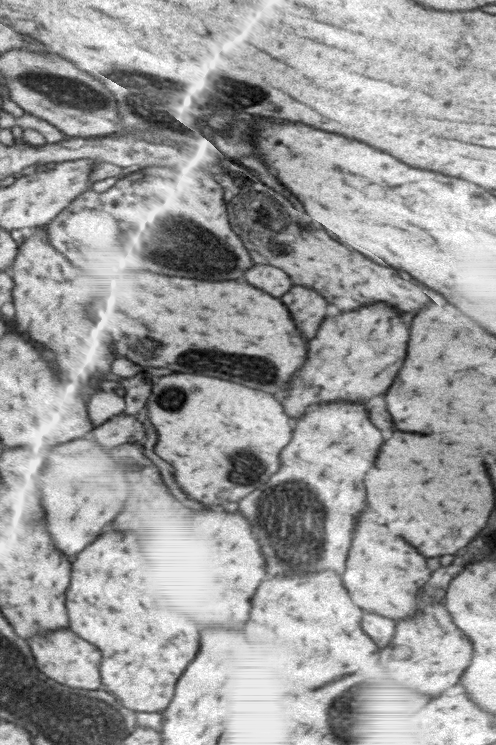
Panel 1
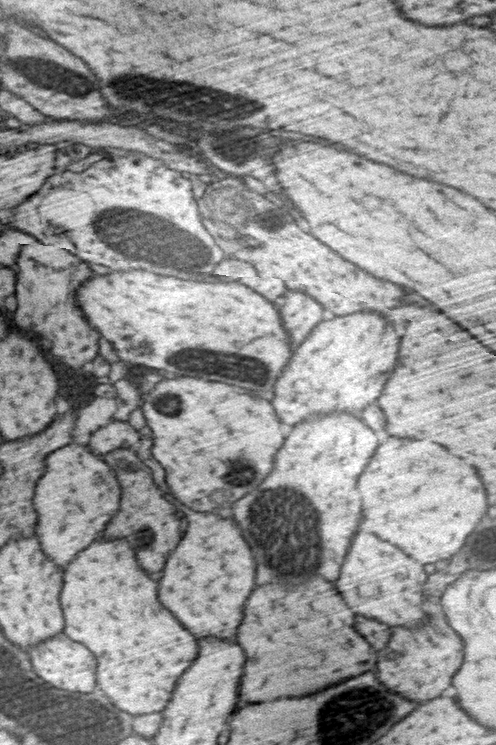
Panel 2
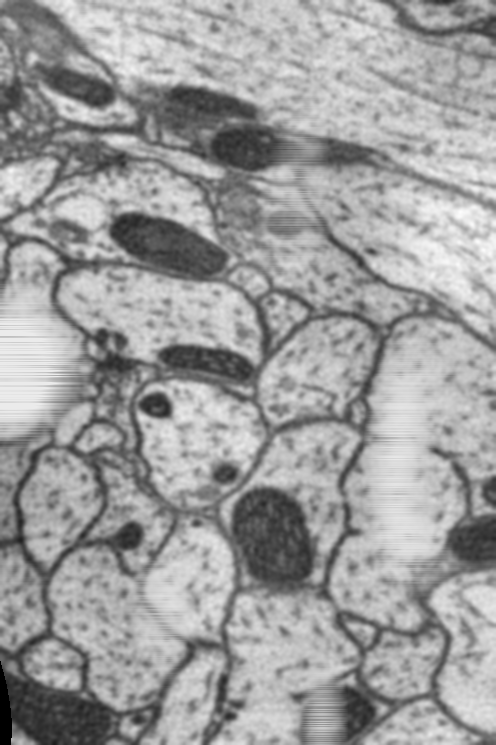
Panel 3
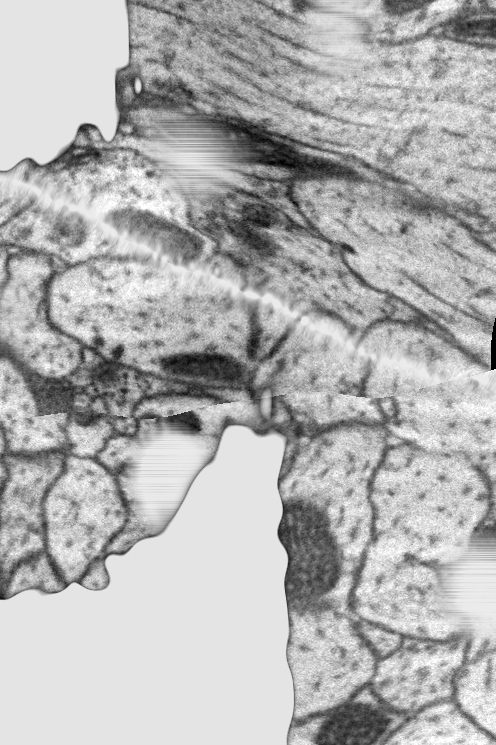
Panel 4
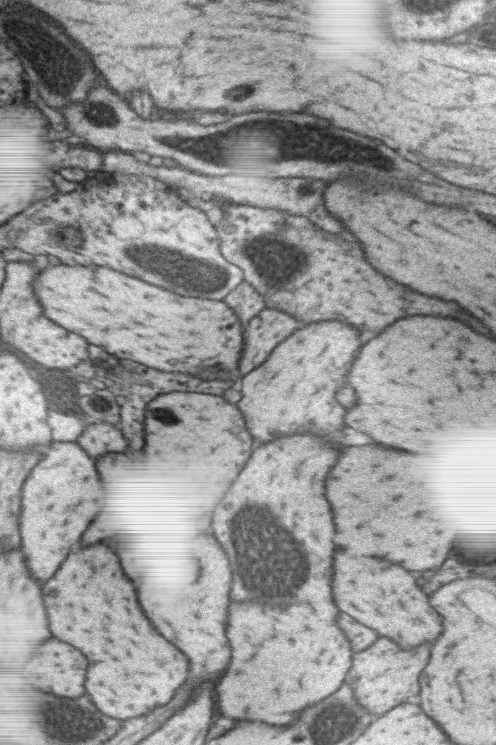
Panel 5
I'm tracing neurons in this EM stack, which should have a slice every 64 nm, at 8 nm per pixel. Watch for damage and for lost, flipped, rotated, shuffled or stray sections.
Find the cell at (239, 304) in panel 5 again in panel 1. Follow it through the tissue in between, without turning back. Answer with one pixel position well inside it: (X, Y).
(266, 278)

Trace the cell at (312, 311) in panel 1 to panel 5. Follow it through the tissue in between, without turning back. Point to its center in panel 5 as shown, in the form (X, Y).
(265, 331)

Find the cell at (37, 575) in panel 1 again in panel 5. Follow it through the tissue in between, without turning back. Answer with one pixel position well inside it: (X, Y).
(6, 605)

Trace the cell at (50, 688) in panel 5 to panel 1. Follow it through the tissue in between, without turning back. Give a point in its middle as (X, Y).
(72, 663)

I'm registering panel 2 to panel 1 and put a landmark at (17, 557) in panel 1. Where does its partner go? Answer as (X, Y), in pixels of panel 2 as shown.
(14, 560)

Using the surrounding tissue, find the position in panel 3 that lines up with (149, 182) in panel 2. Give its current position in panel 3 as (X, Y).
(162, 186)

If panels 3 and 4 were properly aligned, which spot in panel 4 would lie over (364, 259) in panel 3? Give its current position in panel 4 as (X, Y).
(343, 256)

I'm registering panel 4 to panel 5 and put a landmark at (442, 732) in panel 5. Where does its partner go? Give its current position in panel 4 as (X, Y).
(477, 733)

